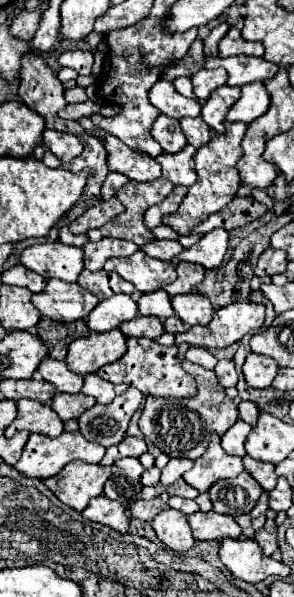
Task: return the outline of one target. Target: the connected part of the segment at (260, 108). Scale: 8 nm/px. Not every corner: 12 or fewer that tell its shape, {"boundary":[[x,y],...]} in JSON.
{"boundary":[[262,82],[242,86],[228,112],[230,122],[250,124],[270,106]]}

